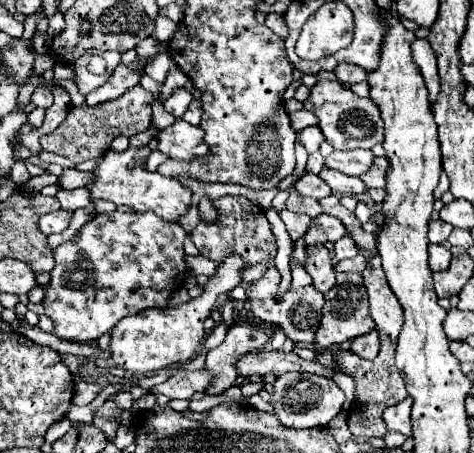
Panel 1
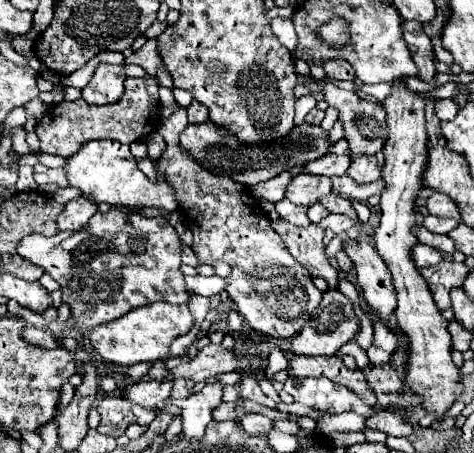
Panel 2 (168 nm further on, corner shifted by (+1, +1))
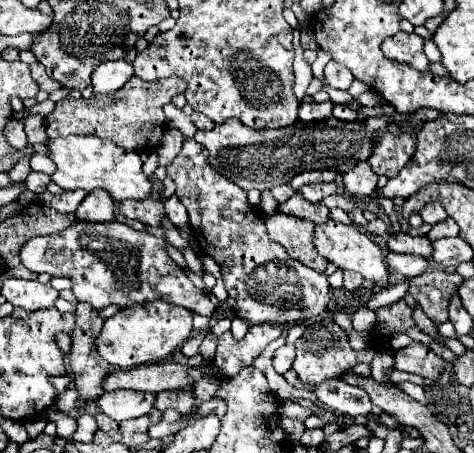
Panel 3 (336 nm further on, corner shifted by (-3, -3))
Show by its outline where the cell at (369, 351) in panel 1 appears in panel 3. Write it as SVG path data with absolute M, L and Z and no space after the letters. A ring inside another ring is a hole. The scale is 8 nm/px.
M414 342L392 354L392 368L402 372L412 372L422 378L438 378L444 370L444 360L438 358L426 344Z

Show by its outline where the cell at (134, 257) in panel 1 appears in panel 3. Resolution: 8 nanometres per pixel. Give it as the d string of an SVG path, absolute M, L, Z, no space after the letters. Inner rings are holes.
M116 220L102 224L74 222L64 232L36 236L24 244L20 260L32 272L68 276L78 302L86 302L96 310L110 304L124 308L152 300L166 300L202 316L210 316L216 310L212 300L198 290L182 272L182 268L168 256L164 238L158 238L150 232L138 232Z

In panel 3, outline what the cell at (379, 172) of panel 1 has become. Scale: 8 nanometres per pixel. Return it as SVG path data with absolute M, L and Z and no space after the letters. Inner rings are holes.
M358 162L354 168L350 168L348 172L342 174L342 180L344 180L346 192L372 196L372 192L376 190L378 174L370 168L368 162Z

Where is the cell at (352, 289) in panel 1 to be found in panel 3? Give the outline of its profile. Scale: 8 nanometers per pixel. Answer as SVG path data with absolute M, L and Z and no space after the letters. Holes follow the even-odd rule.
M322 318L312 322L314 326L306 328L306 332L296 340L296 360L294 360L294 370L300 378L302 384L320 384L328 378L336 378L342 372L352 370L358 364L358 352L354 352L348 344L346 332L332 320L332 318Z

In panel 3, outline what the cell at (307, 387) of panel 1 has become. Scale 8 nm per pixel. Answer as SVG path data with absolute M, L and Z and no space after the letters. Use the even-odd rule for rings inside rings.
M324 380L314 388L316 398L336 410L338 414L348 414L348 416L366 416L370 414L370 398L362 388L350 386L342 380Z

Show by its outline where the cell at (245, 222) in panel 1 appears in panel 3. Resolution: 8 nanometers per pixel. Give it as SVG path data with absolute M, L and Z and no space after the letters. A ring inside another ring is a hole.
M186 138L174 162L166 166L166 174L176 182L176 196L188 210L192 234L196 240L200 240L202 252L206 256L212 256L222 266L224 284L228 290L228 306L238 314L238 318L250 324L280 324L284 328L302 324L308 318L316 318L324 314L330 302L330 286L326 276L310 270L298 260L292 260L288 252L280 248L280 244L272 242L264 226L264 216L260 216L250 206L246 198L246 190L226 180L224 176L218 176L206 158L208 152L204 150L204 146L200 146L192 138Z

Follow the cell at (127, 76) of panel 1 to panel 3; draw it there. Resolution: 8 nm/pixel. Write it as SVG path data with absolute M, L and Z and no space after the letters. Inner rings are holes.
M124 60L98 64L96 72L92 72L92 88L94 88L94 94L110 94L110 92L116 92L132 76L134 76L134 70Z

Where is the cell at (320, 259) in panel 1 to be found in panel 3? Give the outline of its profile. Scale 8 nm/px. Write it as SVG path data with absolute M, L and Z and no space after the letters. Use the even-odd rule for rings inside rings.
M282 212L268 216L266 218L266 228L268 234L274 242L282 244L286 252L300 260L304 266L316 270L316 272L326 272L326 258L318 254L312 234L314 234L314 224L308 220L300 220L294 216L284 216Z

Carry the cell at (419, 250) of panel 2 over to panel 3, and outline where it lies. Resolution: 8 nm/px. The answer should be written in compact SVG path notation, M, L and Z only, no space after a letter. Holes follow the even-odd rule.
M390 252L390 254L386 256L386 260L388 260L388 264L390 264L396 272L404 274L406 278L420 276L420 274L424 274L426 268L428 268L428 260L426 260L426 258L422 258L422 256L412 256L412 254L396 254L396 252Z

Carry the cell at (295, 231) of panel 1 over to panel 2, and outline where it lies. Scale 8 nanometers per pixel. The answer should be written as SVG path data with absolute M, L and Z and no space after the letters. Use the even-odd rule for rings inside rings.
M282 198L282 200L276 204L276 212L280 214L282 220L286 220L286 222L290 222L290 224L296 224L296 226L308 226L308 224L310 224L310 220L308 220L308 216L306 216L308 208L306 208L306 206L296 206L296 204L292 204L292 202L286 200L286 198Z

